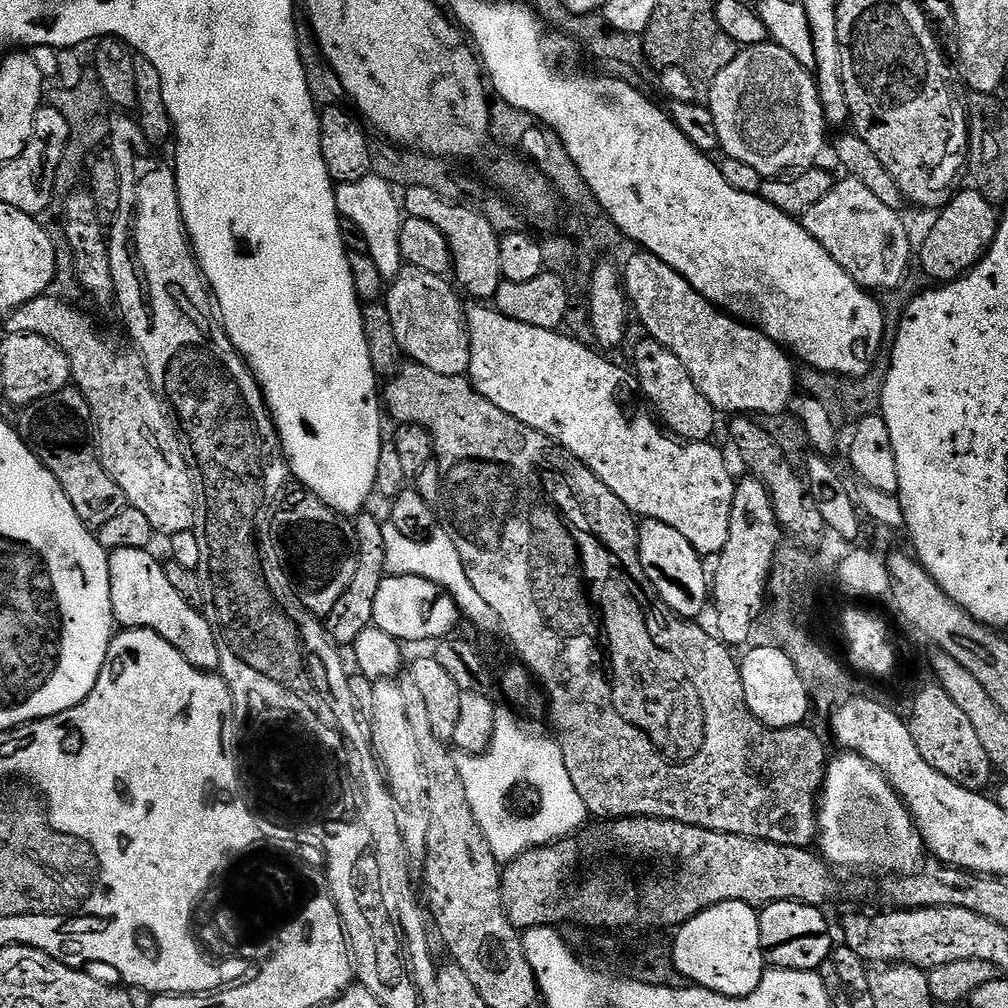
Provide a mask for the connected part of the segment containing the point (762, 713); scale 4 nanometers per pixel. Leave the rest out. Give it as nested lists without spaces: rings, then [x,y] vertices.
[[[756,648],[739,661],[740,681],[748,709],[770,729],[799,728],[808,716],[809,685],[798,674],[794,662],[781,648]]]

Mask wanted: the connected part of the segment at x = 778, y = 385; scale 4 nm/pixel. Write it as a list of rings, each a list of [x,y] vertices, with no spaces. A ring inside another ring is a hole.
[[[636,250],[636,253],[629,258],[625,264],[622,264],[622,279],[624,281],[624,291],[628,293],[628,299],[631,307],[634,309],[634,316],[644,323],[644,328],[649,337],[658,342],[662,342],[662,346],[666,346],[666,350],[670,350],[674,354],[678,354],[678,358],[682,361],[682,366],[686,366],[686,370],[690,374],[690,378],[694,378],[694,386],[698,386],[698,390],[707,400],[713,404],[717,413],[732,412],[731,414],[762,414],[762,415],[778,415],[783,413],[785,409],[791,405],[796,388],[796,372],[792,369],[794,360],[785,349],[779,344],[773,342],[770,338],[766,338],[766,334],[759,332],[757,328],[749,328],[748,325],[740,323],[738,320],[732,319],[727,312],[720,311],[715,304],[710,303],[706,298],[702,298],[702,294],[698,294],[698,290],[694,290],[694,286],[690,286],[690,282],[686,282],[686,278],[682,278],[682,274],[678,274],[670,266],[666,266],[666,262],[662,262],[654,255],[653,252]]]

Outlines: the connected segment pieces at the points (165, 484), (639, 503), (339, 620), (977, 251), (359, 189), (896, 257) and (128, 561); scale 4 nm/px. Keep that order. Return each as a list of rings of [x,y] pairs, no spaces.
[[[45,294],[23,304],[3,321],[3,331],[44,336],[64,351],[72,371],[71,383],[84,395],[96,423],[100,464],[114,478],[125,501],[149,520],[153,533],[171,538],[179,532],[193,531],[198,515],[198,485],[177,425],[152,387],[144,361],[132,350],[111,352],[90,317],[50,297]]]
[[[476,302],[471,306],[473,308],[469,307],[466,312],[466,327],[468,329],[468,341],[470,342],[470,366],[466,375],[476,388],[476,392],[482,394],[482,398],[494,402],[494,406],[498,406],[498,410],[506,410],[506,414],[518,418],[518,422],[538,430],[544,436],[549,436],[554,443],[559,444],[561,448],[565,448],[574,458],[582,461],[595,476],[602,482],[606,482],[606,486],[610,486],[610,490],[614,494],[618,494],[618,498],[622,498],[622,502],[632,512],[633,516],[643,518],[644,520],[666,522],[666,526],[674,526],[674,530],[678,530],[678,534],[682,534],[682,538],[686,538],[686,542],[690,542],[690,546],[694,546],[694,550],[700,553],[701,557],[715,557],[723,550],[726,546],[726,538],[730,534],[730,510],[732,509],[732,496],[736,492],[737,481],[735,479],[732,480],[732,472],[728,469],[728,464],[724,461],[723,454],[715,448],[715,443],[681,443],[679,439],[665,434],[662,431],[661,425],[655,419],[652,419],[653,421],[636,420],[631,424],[624,417],[624,412],[620,409],[619,402],[616,401],[616,387],[620,384],[620,372],[606,357],[599,356],[599,354],[604,354],[597,351],[595,347],[589,346],[587,343],[581,342],[571,335],[565,334],[563,336],[563,331],[560,330],[526,326],[526,322],[514,322],[514,318],[506,318],[501,312],[496,311],[495,307],[489,306],[484,302]]]
[[[365,510],[355,517],[358,570],[354,570],[354,578],[348,589],[342,594],[342,598],[338,598],[338,606],[334,606],[334,610],[330,610],[330,614],[326,617],[330,635],[333,641],[340,646],[355,645],[358,634],[362,634],[362,630],[373,627],[374,594],[378,594],[378,586],[382,586],[386,575],[386,565],[390,560],[386,540],[384,544],[384,528],[371,516],[370,512]]]
[[[967,190],[968,192],[960,192],[957,196],[953,195],[943,208],[939,209],[936,221],[932,224],[932,229],[928,232],[928,237],[924,240],[924,245],[919,245],[918,260],[920,256],[920,264],[924,267],[926,275],[932,279],[932,282],[951,282],[965,276],[971,272],[987,254],[988,248],[994,242],[994,238],[1000,229],[1001,213],[998,214],[997,205],[991,204],[981,192],[975,190]]]
[[[369,174],[358,182],[346,182],[336,188],[336,210],[341,217],[354,222],[357,232],[364,236],[367,255],[378,266],[385,282],[396,279],[404,267],[400,249],[400,225],[402,223],[402,204],[394,191],[393,185],[375,174]]]
[[[851,178],[837,183],[802,218],[804,229],[824,247],[826,254],[866,290],[896,288],[908,272],[908,259],[913,259],[914,244],[908,241],[908,232],[900,221],[901,213],[874,198],[862,182]]]
[[[118,550],[109,555],[110,602],[113,621],[124,630],[148,628],[152,632],[157,632],[159,636],[166,638],[166,642],[170,642],[170,646],[178,650],[178,654],[182,654],[182,658],[186,658],[186,662],[190,662],[190,666],[194,666],[200,672],[215,673],[220,667],[220,659],[218,658],[218,642],[214,642],[214,630],[210,630],[210,622],[204,617],[199,607],[189,604],[186,597],[178,594],[178,590],[174,590],[165,565],[163,563],[160,565],[151,556],[152,554],[148,550]]]

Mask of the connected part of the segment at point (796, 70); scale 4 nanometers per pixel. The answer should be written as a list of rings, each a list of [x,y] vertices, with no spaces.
[[[750,44],[741,47],[737,51],[734,62],[730,62],[730,66],[726,66],[721,72],[710,81],[712,93],[709,94],[707,103],[712,110],[714,118],[714,126],[718,126],[718,138],[720,139],[719,151],[723,153],[729,160],[737,160],[738,162],[746,162],[746,166],[754,166],[754,170],[758,170],[758,174],[765,178],[776,178],[781,174],[788,174],[791,168],[795,170],[807,170],[817,163],[816,155],[820,152],[820,135],[826,129],[826,121],[824,118],[824,107],[820,104],[820,91],[816,88],[816,81],[813,73],[809,69],[800,67],[798,58],[794,58],[794,54],[790,54],[786,50],[782,50],[780,44]]]

